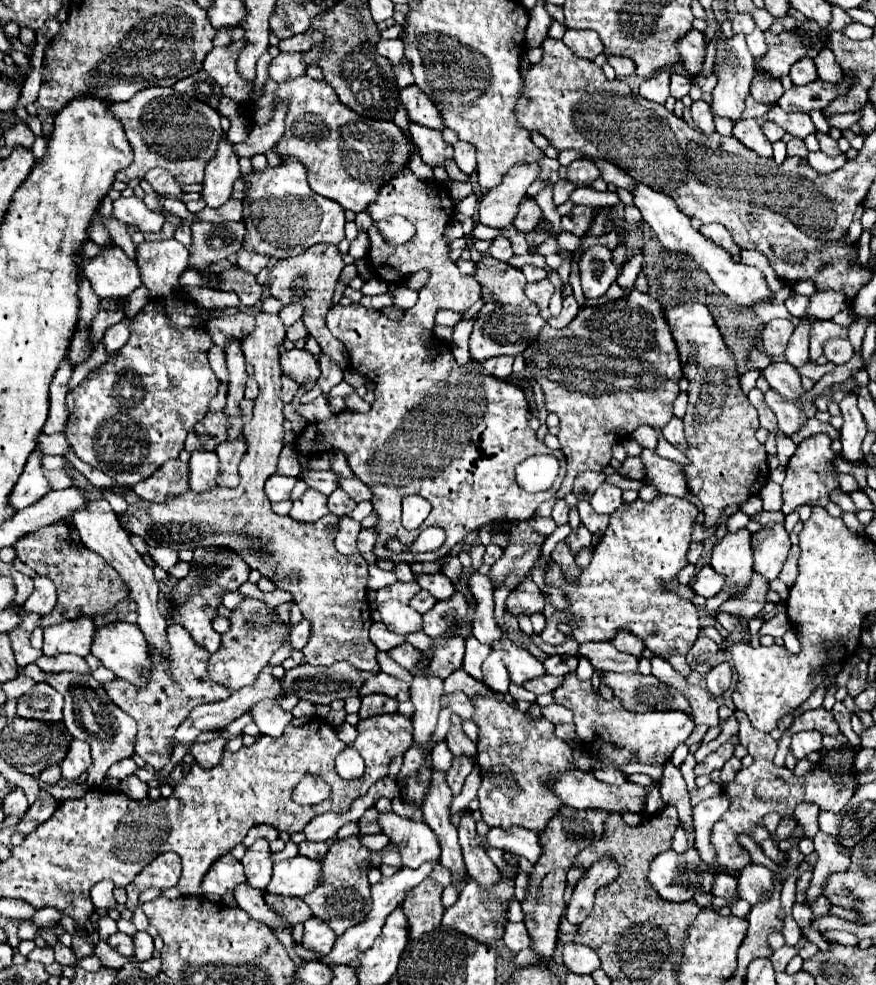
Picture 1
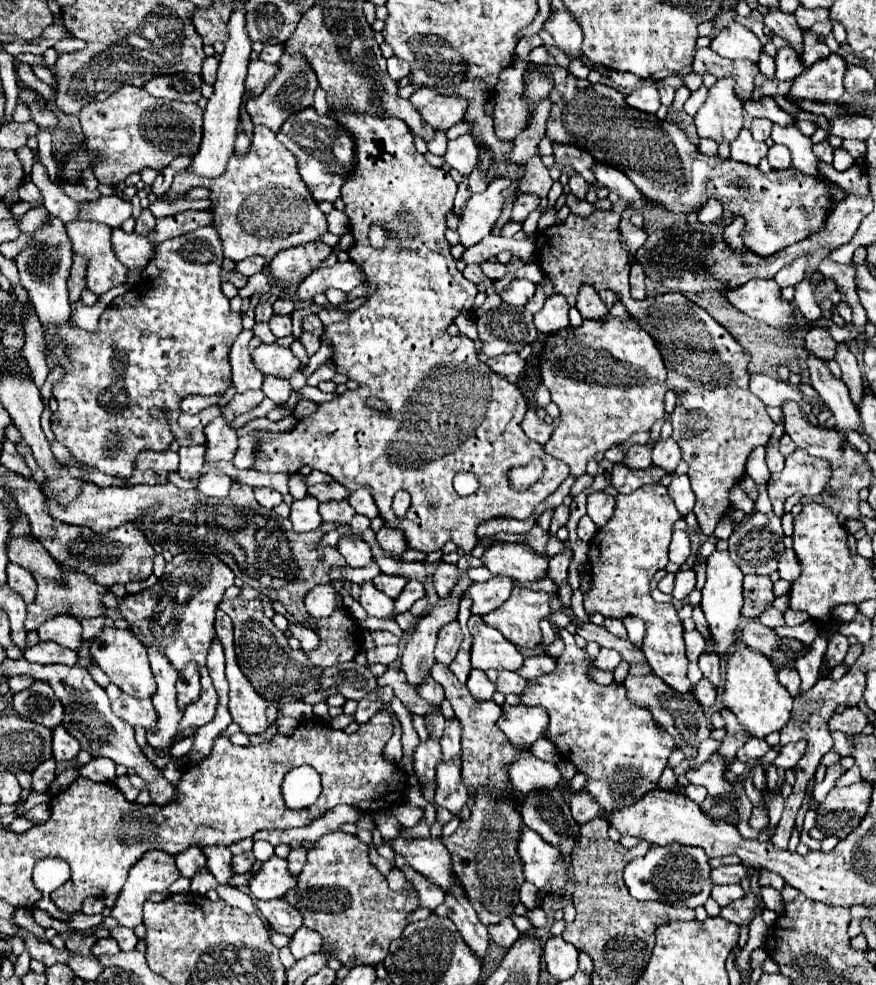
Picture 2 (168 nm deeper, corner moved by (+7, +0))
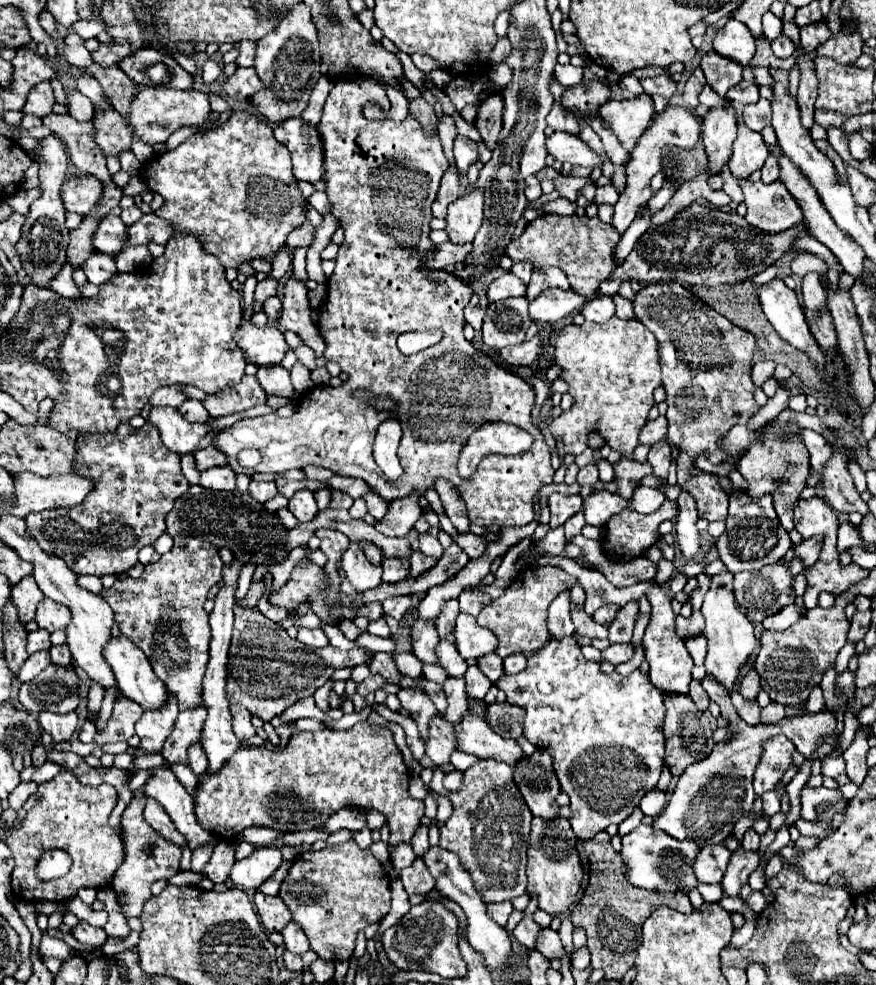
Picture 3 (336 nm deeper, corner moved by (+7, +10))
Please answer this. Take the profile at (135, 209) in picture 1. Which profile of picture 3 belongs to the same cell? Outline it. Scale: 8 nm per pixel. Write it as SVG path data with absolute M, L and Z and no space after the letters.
M74 176L62 184L62 200L68 212L88 214L102 198L102 182L94 176Z

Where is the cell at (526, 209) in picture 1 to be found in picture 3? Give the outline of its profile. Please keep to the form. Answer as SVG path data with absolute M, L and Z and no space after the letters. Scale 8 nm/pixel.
M530 176L530 178L526 180L526 200L532 202L532 200L536 200L540 194L542 194L540 182L536 180L536 176Z

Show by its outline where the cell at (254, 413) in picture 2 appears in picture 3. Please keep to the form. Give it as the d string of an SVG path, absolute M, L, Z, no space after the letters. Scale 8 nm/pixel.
M168 406L152 408L148 420L160 430L166 448L170 448L178 456L196 452L200 440L210 432L208 422L204 424L186 422L176 408L168 408Z

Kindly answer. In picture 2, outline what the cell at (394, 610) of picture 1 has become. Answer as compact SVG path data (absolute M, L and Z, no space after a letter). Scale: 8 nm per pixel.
M366 580L360 584L360 598L358 602L362 604L362 608L368 612L368 616L376 616L376 618L392 618L392 600L386 598L386 594L382 594L372 580Z

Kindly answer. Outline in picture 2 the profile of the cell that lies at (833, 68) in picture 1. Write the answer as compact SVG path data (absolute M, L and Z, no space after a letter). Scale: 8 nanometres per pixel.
M812 32L804 34L804 62L806 62L806 68L812 66L818 58L824 58L828 54L830 54L830 48L820 40L818 34L812 34Z

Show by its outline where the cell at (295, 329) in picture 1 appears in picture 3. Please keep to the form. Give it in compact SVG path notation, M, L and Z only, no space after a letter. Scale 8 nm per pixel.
M270 298L270 300L266 300L264 302L264 312L266 312L266 316L268 316L268 320L272 322L272 324L276 324L278 322L278 316L280 316L280 312L282 312L282 302L280 302L280 298Z

